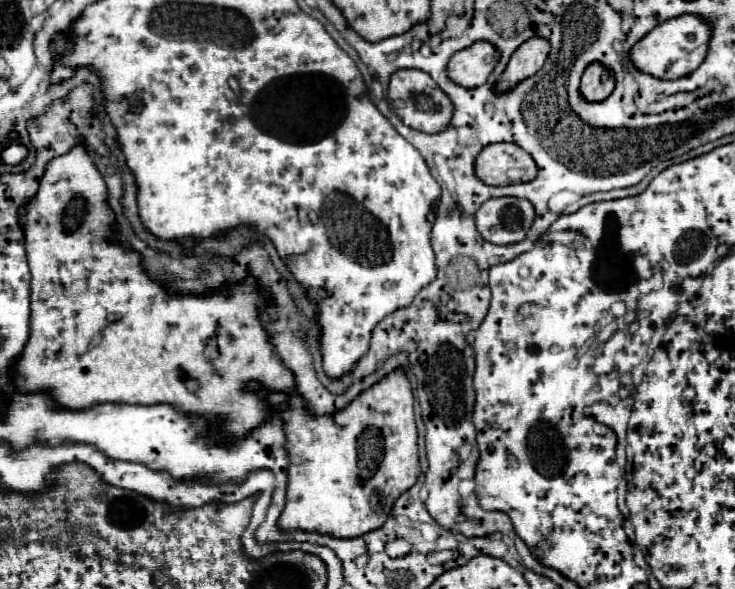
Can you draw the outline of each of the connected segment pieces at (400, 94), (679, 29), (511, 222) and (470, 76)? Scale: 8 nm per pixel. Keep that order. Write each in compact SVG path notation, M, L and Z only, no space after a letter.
M397 70L391 76L389 100L409 128L425 134L443 132L449 126L449 120L453 116L453 102L449 100L449 96L435 84L435 80L429 74L421 70Z
M685 14L677 18L669 18L655 26L643 40L639 40L631 50L631 62L647 74L653 74L657 78L675 80L681 76L691 74L705 58L709 50L711 40L711 24L697 16L697 14Z
M489 198L475 216L477 230L491 244L515 244L525 240L535 220L535 208L523 198Z
M477 40L469 48L455 52L449 60L449 78L463 88L477 88L487 82L501 54L487 40Z

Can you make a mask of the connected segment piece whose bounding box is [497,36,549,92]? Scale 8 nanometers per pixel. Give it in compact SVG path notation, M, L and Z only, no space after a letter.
M533 36L533 38L525 40L513 52L513 56L497 84L497 90L505 92L505 90L513 88L515 84L519 84L521 80L533 76L537 70L543 68L547 56L549 56L549 40L545 40L543 36Z

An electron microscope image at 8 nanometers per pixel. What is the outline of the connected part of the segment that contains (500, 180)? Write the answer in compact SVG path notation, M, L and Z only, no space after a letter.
M489 144L481 150L475 162L477 176L491 186L509 186L511 180L507 170L525 168L523 182L529 182L537 176L535 160L517 144Z

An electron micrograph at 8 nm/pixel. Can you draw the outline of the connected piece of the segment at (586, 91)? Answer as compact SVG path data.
M593 62L587 66L583 80L581 80L581 94L589 102L601 102L605 100L615 88L615 78L609 68L605 68L599 62Z

